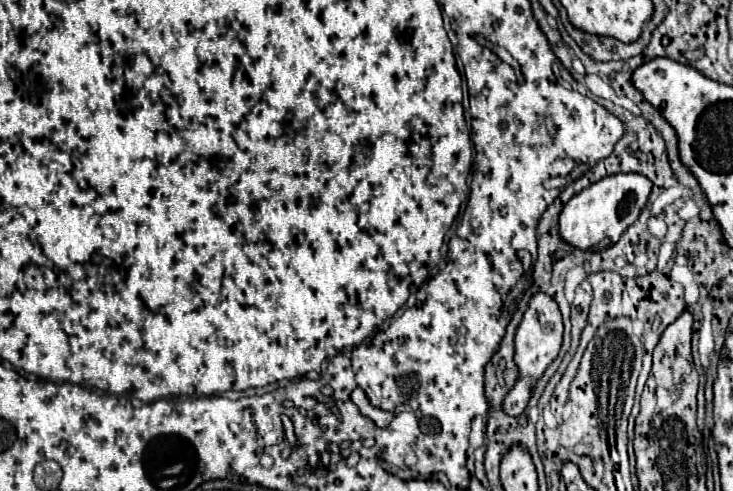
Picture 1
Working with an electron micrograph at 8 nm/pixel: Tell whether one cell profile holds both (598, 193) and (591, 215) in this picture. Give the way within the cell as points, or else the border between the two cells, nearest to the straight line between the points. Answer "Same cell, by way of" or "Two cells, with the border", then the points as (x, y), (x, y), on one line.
Same cell, by way of (599, 204)

